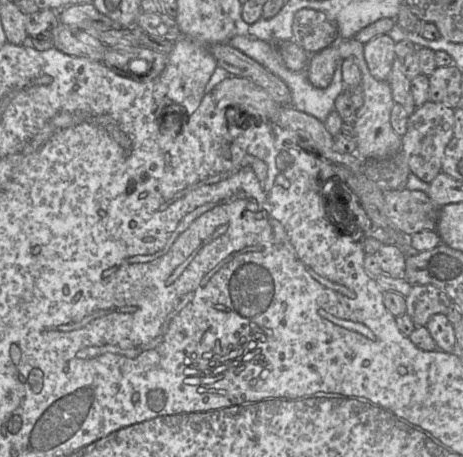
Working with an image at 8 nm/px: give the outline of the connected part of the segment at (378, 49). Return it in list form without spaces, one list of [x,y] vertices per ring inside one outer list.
[[[388,34],[379,35],[364,44],[364,57],[371,75],[388,81],[395,55],[395,42]]]

